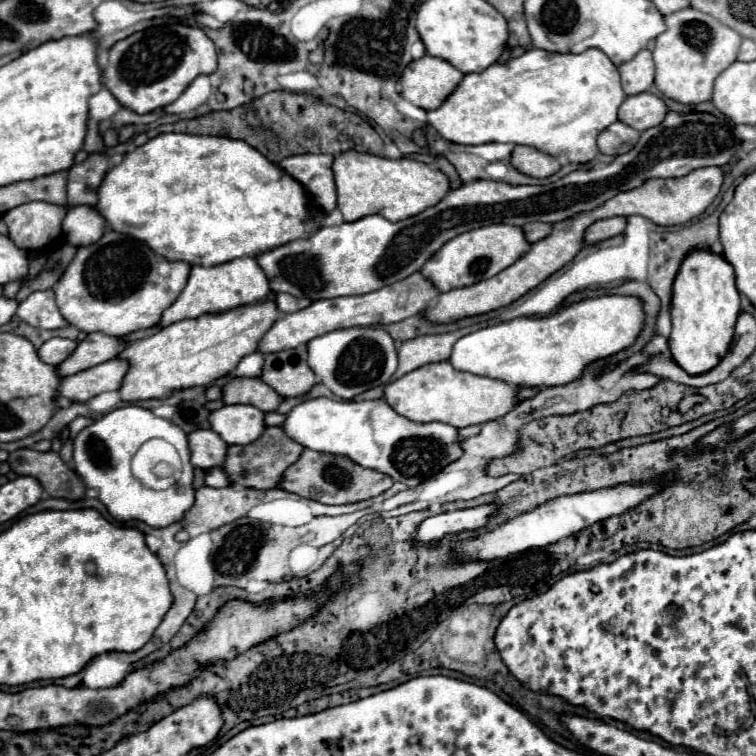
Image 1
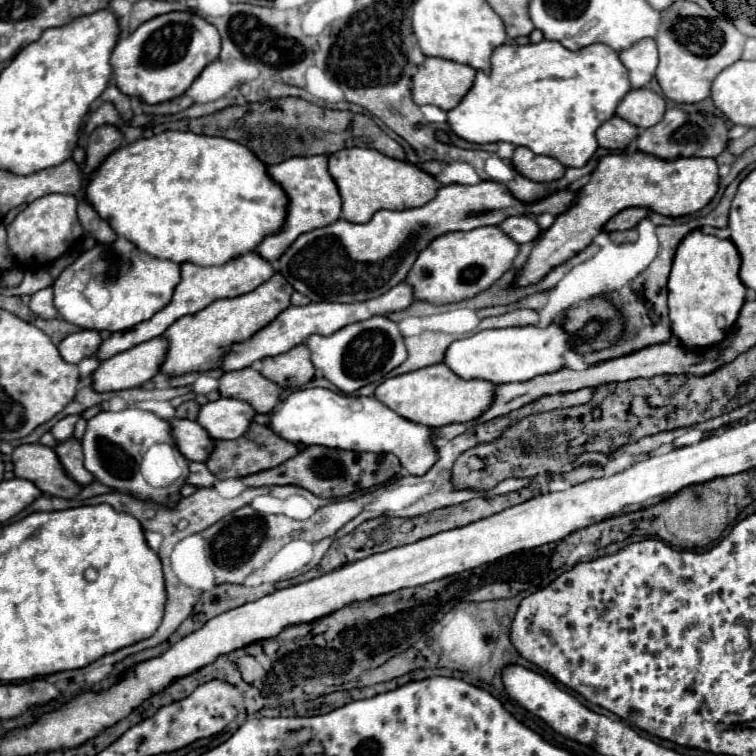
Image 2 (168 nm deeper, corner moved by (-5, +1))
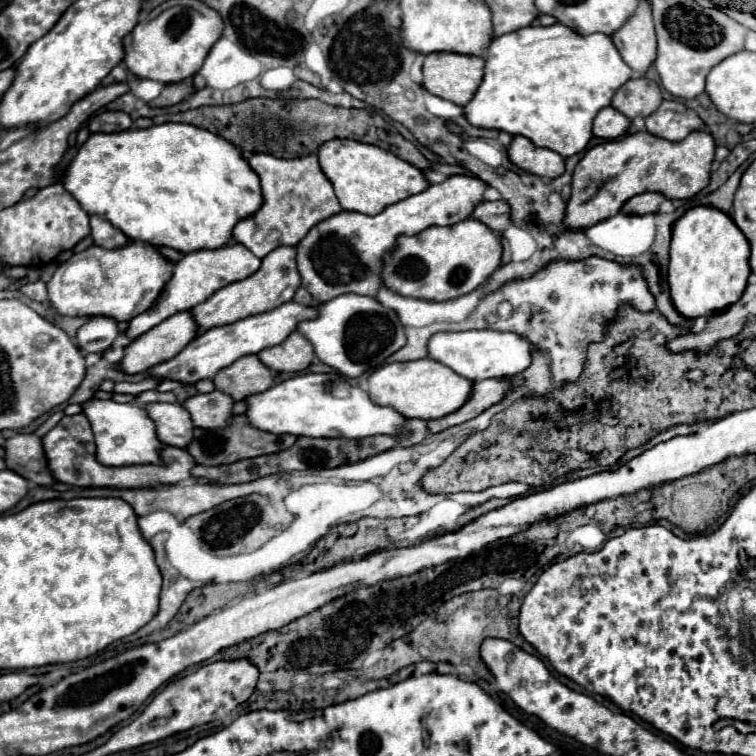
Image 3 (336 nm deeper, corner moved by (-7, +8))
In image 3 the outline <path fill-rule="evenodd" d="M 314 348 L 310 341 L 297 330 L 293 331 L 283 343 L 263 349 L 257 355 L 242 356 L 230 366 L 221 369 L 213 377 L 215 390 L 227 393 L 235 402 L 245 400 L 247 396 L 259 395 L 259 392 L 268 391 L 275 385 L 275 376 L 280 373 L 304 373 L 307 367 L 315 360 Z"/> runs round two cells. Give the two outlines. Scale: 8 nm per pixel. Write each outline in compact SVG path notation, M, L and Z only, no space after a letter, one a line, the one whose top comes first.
M297 330L280 345L268 347L257 353L257 357L261 359L263 365L276 374L304 373L316 359L310 341Z
M257 355L242 356L213 377L215 390L227 393L235 402L259 395L275 385L276 373L263 365Z

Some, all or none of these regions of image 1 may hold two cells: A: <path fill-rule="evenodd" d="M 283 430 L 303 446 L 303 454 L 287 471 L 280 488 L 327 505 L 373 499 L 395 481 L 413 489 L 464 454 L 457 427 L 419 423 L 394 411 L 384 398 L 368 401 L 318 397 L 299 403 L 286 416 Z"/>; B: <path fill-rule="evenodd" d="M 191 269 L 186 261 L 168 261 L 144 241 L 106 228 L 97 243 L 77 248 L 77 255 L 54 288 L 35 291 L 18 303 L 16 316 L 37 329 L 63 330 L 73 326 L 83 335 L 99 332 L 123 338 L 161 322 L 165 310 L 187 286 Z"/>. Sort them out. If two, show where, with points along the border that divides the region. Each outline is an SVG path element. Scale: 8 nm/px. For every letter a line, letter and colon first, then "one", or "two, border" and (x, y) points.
A: two, border (304, 448), (346, 456), (361, 466), (387, 474), (394, 481)
B: two, border (54, 288), (55, 303), (58, 311), (69, 325)

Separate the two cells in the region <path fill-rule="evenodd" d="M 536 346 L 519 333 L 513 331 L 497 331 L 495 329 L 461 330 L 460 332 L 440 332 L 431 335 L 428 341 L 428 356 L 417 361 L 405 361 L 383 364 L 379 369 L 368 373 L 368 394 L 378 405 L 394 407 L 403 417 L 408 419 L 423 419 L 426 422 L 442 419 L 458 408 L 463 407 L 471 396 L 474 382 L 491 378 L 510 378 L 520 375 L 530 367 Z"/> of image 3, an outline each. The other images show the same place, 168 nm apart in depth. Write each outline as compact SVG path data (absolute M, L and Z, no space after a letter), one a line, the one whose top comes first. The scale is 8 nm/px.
M495 329L461 330L431 335L428 356L447 365L452 371L472 382L491 378L510 378L520 375L530 367L536 346L519 333Z
M426 357L417 361L405 361L383 364L379 369L368 373L368 385L365 384L368 394L378 405L394 407L403 417L408 419L423 419L426 422L433 419L442 419L458 408L463 407L471 396L471 387L474 382L450 367Z

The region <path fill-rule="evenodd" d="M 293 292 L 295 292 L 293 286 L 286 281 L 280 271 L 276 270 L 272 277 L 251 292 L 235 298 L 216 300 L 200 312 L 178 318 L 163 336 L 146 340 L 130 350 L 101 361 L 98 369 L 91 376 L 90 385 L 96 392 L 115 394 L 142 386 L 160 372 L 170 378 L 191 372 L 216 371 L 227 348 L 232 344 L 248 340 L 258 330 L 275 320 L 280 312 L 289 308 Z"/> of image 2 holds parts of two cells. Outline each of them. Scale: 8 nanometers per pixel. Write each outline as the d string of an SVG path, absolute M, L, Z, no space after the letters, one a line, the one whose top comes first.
M276 270L266 282L262 282L247 294L216 300L200 312L178 318L163 334L169 342L169 348L160 372L170 378L191 372L216 371L227 348L248 340L258 330L275 320L280 312L289 308L293 292L293 286Z
M156 336L152 340L146 340L142 344L133 346L130 350L125 350L101 361L98 369L91 376L90 385L96 392L100 393L119 393L119 391L129 388L142 386L145 382L152 379L153 376L160 373L160 368L166 358L166 352L169 348L169 342L165 336Z

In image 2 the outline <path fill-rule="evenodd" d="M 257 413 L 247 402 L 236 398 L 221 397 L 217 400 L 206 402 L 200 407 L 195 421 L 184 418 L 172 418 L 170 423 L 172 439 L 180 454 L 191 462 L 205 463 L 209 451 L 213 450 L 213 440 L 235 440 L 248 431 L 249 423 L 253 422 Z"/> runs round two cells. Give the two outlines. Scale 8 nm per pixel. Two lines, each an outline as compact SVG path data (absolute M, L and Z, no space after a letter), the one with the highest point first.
M221 397L202 405L195 421L213 440L235 440L248 431L256 414L247 402Z
M172 418L167 421L172 430L172 439L180 454L191 462L205 463L209 451L213 450L213 439L208 432L193 420L184 418Z

